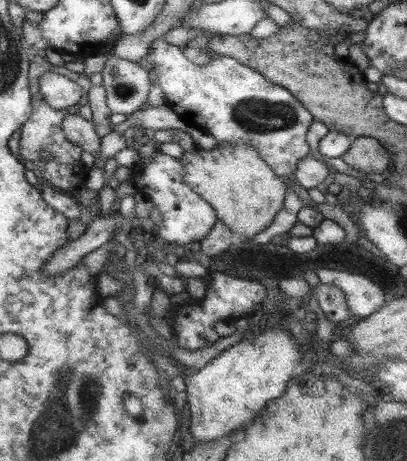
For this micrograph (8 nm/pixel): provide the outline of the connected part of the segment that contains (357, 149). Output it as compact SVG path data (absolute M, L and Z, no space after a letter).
M370 137L351 138L350 147L339 157L352 169L380 174L390 163L389 153Z

